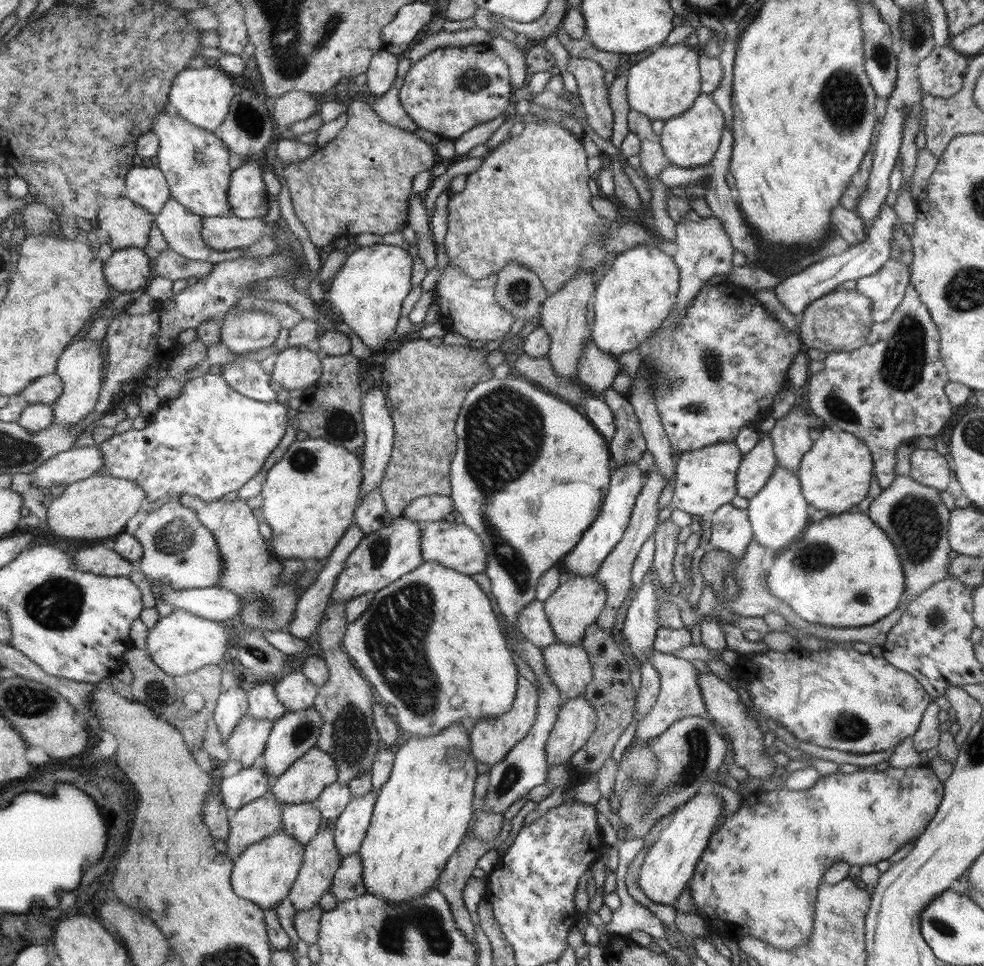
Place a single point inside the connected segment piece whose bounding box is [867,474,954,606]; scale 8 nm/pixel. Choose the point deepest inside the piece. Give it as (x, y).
(914, 516)

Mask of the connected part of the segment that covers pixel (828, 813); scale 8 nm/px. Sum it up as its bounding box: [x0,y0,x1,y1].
[689,765,943,950]

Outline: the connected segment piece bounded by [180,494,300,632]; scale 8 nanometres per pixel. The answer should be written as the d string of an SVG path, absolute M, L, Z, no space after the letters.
M184 494L180 502L196 511L199 522L210 530L216 539L223 560L222 580L218 587L236 593L242 603L242 610L235 623L245 629L261 632L285 630L295 616L300 592L296 592L298 588L295 582L276 582L283 566L280 559L271 553L266 539L260 535L256 510L240 499L206 502L197 496Z

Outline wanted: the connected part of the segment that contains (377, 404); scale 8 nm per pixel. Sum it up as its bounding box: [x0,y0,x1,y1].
[360,385,395,497]

